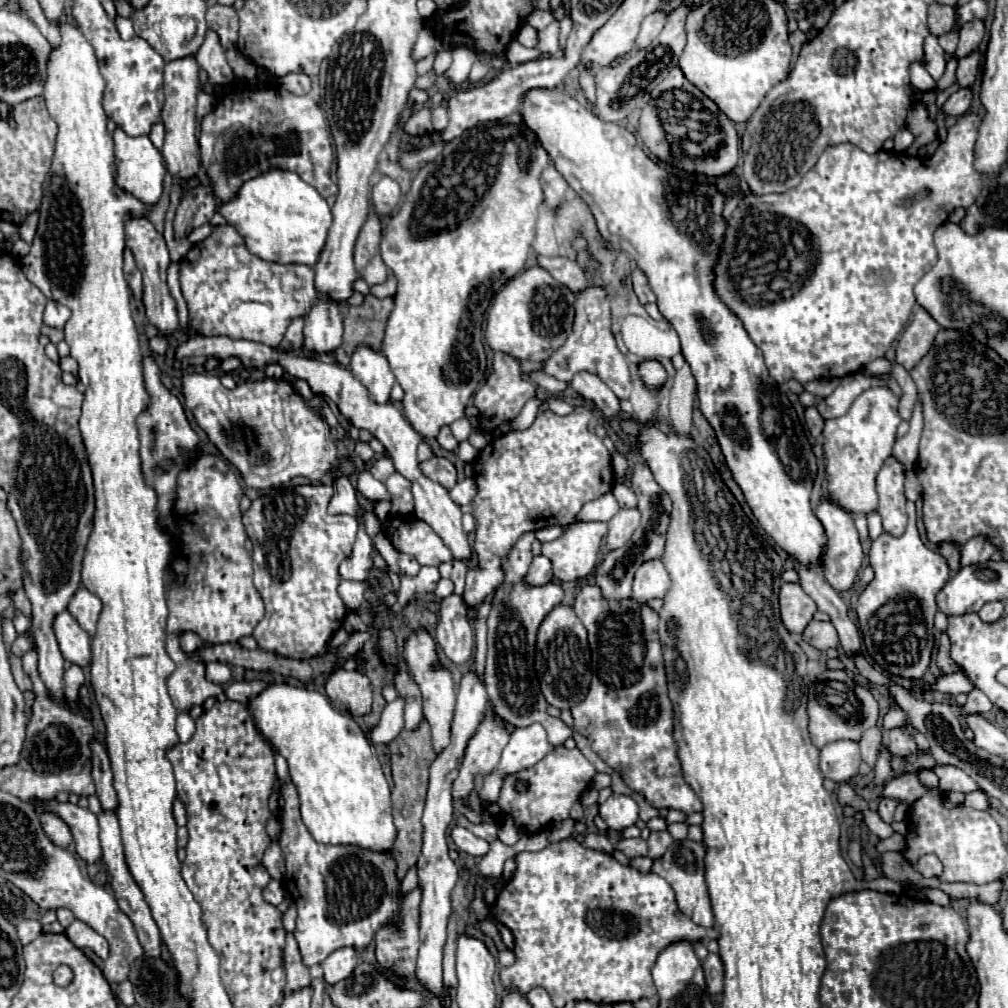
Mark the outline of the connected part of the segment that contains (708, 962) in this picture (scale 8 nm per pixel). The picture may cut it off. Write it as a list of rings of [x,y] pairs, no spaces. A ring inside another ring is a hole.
[[[708,954],[702,962],[704,976],[706,976],[706,990],[710,994],[720,994],[724,988],[724,966],[718,954]]]

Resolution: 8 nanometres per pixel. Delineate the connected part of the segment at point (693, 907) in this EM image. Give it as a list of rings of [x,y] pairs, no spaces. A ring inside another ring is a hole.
[[[682,840],[682,842],[674,842],[666,854],[658,860],[654,860],[652,872],[662,876],[674,890],[676,894],[676,902],[682,914],[690,916],[694,924],[704,926],[704,928],[712,928],[714,926],[714,914],[710,908],[710,898],[708,898],[708,888],[704,882],[704,854],[706,848],[700,842],[692,842],[692,840]]]

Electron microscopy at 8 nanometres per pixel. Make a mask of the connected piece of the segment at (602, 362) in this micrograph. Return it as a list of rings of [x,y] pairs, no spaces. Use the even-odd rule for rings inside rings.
[[[592,284],[590,288],[586,288],[586,292],[578,294],[576,300],[576,318],[574,318],[574,328],[572,334],[568,336],[566,344],[562,348],[558,348],[542,366],[542,372],[554,376],[556,380],[572,380],[572,376],[580,370],[588,370],[596,376],[600,376],[610,390],[618,396],[618,398],[628,398],[630,390],[632,390],[632,376],[630,376],[630,368],[626,362],[626,356],[618,350],[614,334],[610,330],[612,326],[612,314],[610,311],[610,298],[606,288]]]

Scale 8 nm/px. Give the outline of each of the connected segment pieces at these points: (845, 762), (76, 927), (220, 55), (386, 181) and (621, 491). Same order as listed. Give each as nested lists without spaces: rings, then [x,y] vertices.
[[[836,740],[820,750],[820,770],[826,778],[842,784],[858,774],[860,750],[854,740]]]
[[[74,920],[66,928],[66,936],[78,946],[78,948],[92,948],[100,958],[108,958],[108,942],[104,936],[100,936],[96,930],[92,930],[88,924]]]
[[[214,30],[206,32],[206,40],[202,48],[196,52],[196,60],[202,66],[202,70],[208,72],[208,78],[212,84],[220,84],[224,76],[234,76],[234,73],[226,62],[226,50],[220,44],[220,38]]]
[[[382,176],[372,186],[372,206],[378,216],[390,216],[400,200],[400,186],[388,176]]]
[[[616,484],[612,492],[614,492],[614,496],[622,508],[636,508],[636,496],[630,488],[626,488],[624,484]]]

